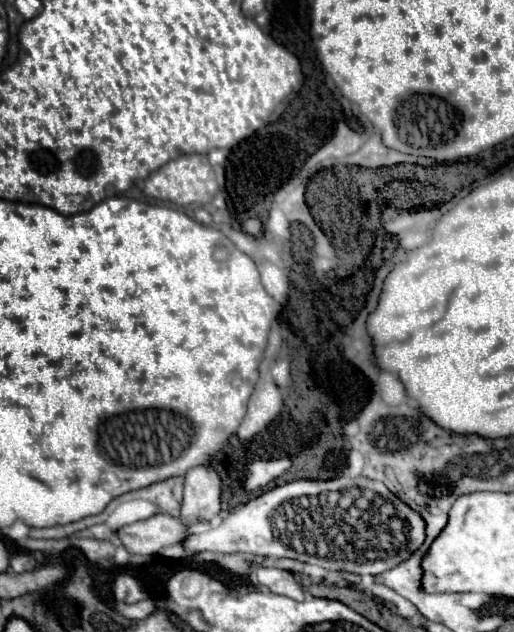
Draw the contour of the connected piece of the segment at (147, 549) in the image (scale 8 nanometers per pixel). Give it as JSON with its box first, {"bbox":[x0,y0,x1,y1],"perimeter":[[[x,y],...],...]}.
{"bbox":[116,515,186,557],"perimeter":[[[152,515],[148,519],[124,525],[116,531],[116,537],[128,553],[140,557],[158,555],[164,545],[182,543],[186,537],[186,521],[170,515]]]}

